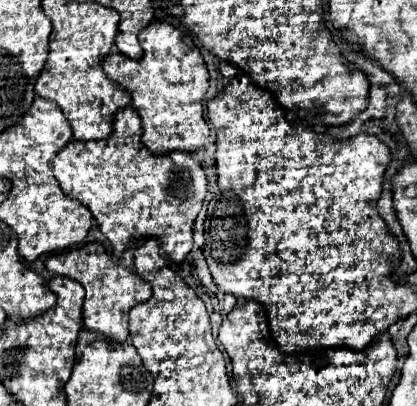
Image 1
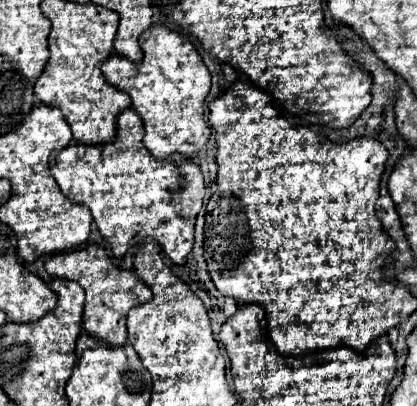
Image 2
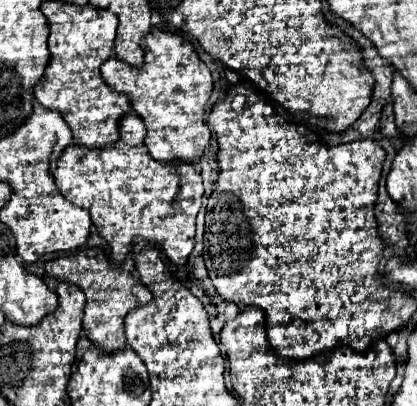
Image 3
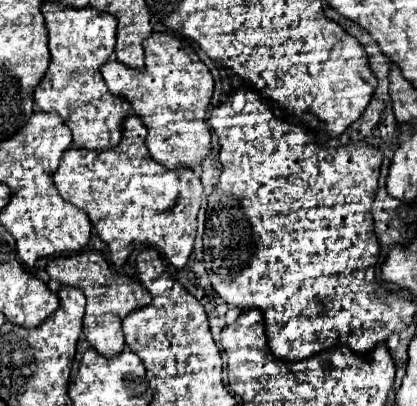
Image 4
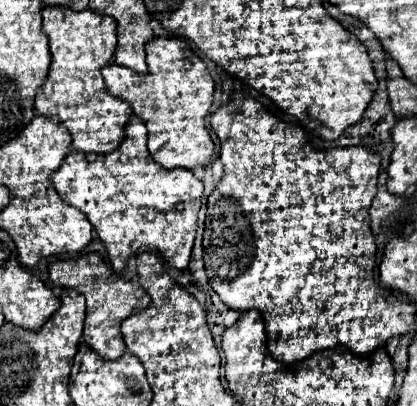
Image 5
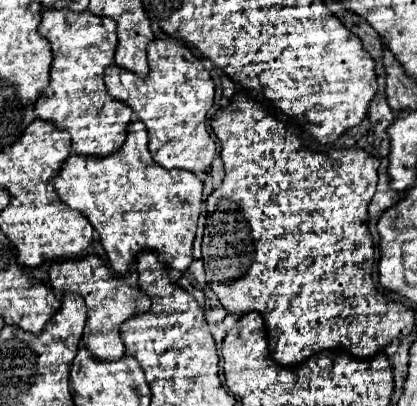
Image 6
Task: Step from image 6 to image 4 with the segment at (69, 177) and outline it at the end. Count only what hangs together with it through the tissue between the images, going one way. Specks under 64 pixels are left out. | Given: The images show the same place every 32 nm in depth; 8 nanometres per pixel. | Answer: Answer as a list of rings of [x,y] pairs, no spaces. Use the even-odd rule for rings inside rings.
[[[128,116],[124,142],[112,152],[80,152],[70,148],[54,172],[54,184],[66,202],[88,214],[98,236],[106,242],[111,263],[118,270],[124,268],[136,248],[166,250],[170,264],[176,268],[186,266],[193,251],[204,188],[194,170],[168,170],[152,160],[146,148],[146,126],[138,116]]]

